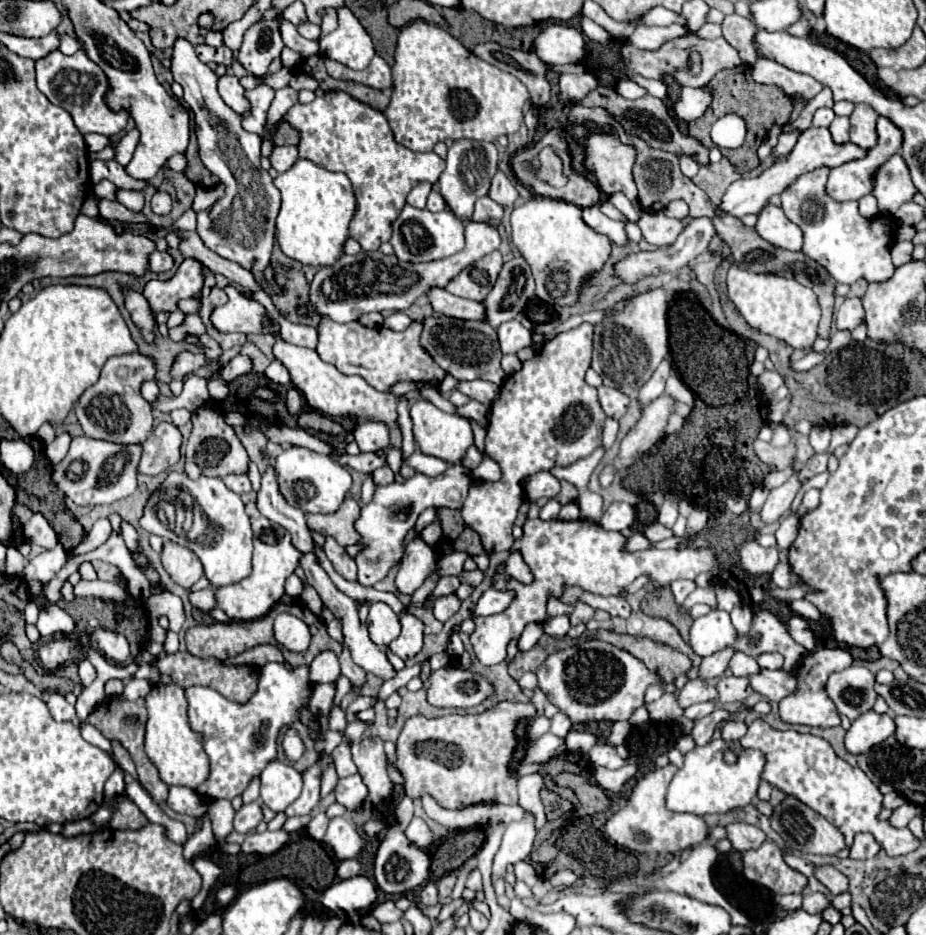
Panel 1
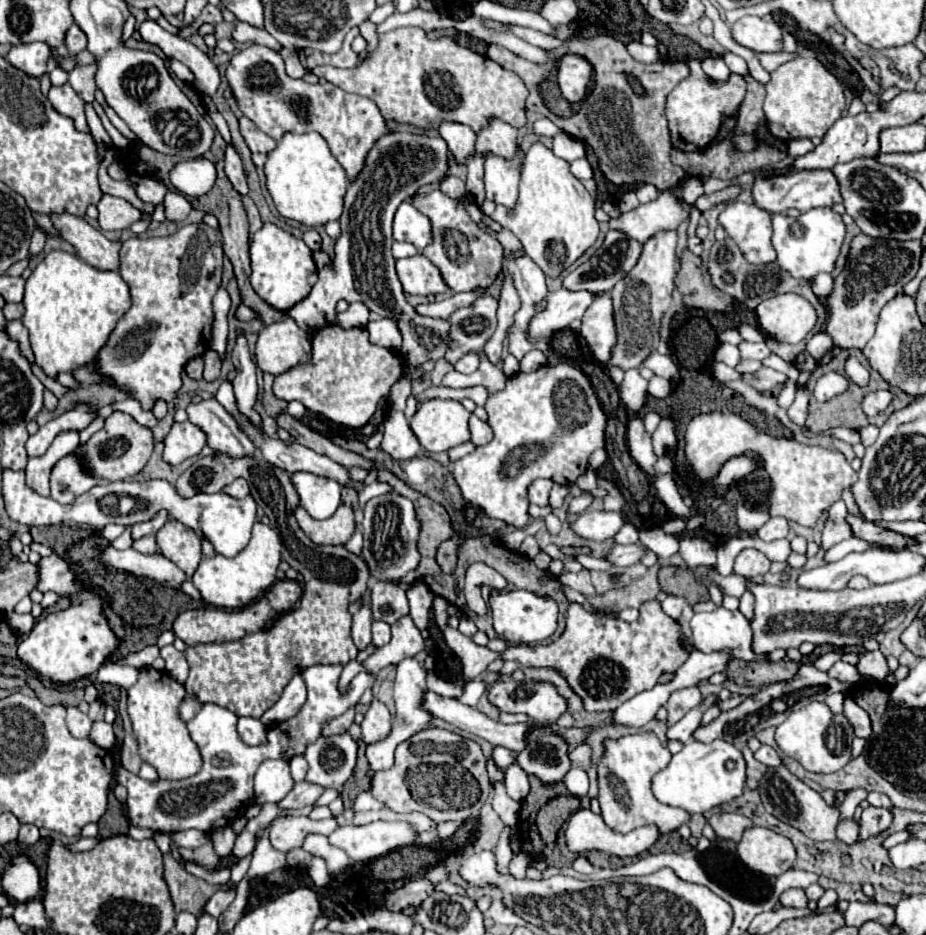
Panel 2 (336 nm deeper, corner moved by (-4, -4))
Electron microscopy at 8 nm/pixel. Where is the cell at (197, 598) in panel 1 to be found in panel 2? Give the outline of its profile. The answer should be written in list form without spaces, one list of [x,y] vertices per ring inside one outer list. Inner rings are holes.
[[[108,546],[102,550],[100,558],[106,566],[112,566],[116,570],[126,570],[126,572],[136,574],[136,576],[150,578],[150,580],[154,580],[162,586],[174,588],[174,590],[180,590],[188,578],[174,562],[170,562],[160,552],[142,554],[134,548],[114,550],[112,546]]]

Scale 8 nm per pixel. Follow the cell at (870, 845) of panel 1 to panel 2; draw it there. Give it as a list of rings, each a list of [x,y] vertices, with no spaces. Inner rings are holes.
[[[868,806],[860,818],[860,840],[866,840],[874,834],[882,834],[884,830],[888,830],[890,822],[892,822],[890,810]]]

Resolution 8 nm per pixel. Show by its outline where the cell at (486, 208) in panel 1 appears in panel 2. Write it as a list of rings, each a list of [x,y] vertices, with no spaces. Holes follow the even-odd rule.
[[[474,154],[468,158],[468,180],[466,180],[468,196],[482,206],[484,202],[484,158]]]

